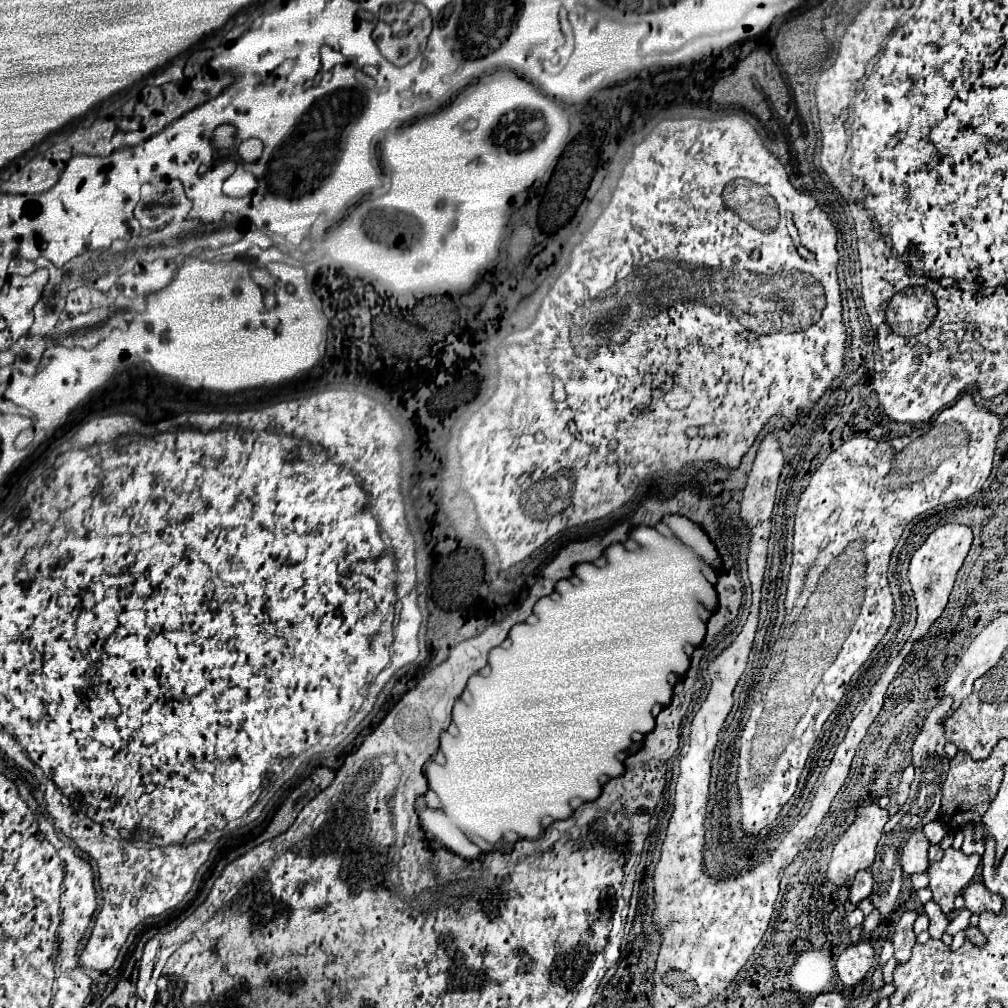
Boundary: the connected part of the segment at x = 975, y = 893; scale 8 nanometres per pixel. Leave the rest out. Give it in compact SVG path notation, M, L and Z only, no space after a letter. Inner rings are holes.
M973 882L963 890L963 898L965 898L965 908L973 914L981 914L983 910L991 910L991 912L999 912L1003 908L1003 900L1001 896L989 892L985 888L983 882Z

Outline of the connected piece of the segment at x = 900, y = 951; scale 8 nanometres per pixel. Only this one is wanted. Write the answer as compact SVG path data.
M905 912L901 916L901 920L895 926L895 934L893 934L893 948L895 954L893 958L897 960L897 964L905 964L911 958L911 950L915 946L915 934L913 934L913 922L917 920L917 912Z

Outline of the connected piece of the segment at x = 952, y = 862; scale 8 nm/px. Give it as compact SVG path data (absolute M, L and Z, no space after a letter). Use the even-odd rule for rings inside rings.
M949 848L937 864L929 866L929 890L933 892L933 900L945 914L953 910L955 896L971 882L979 864L981 856L967 856L961 850Z

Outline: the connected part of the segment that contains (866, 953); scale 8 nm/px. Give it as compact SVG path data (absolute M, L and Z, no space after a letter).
M857 942L841 952L837 958L837 976L847 986L857 986L875 962L875 952L869 942Z

